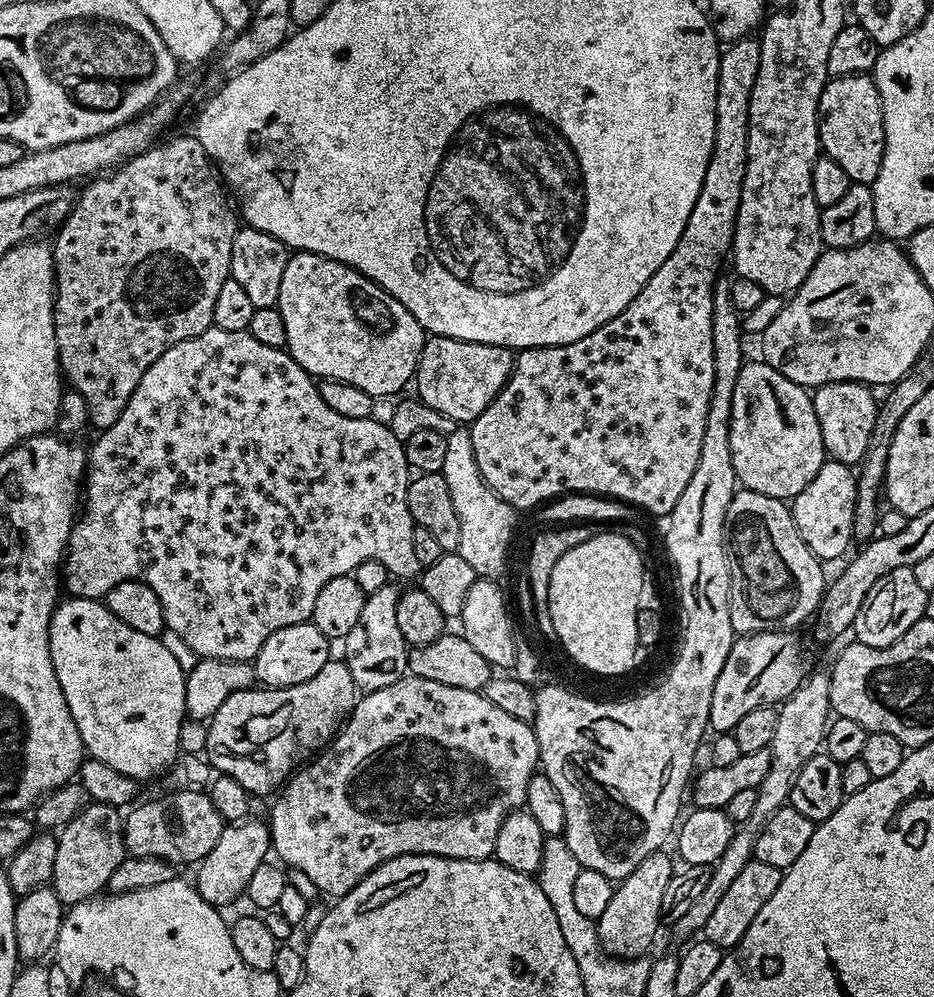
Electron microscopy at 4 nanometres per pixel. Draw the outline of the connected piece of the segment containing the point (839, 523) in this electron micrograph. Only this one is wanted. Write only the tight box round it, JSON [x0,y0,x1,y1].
[791,459,857,562]

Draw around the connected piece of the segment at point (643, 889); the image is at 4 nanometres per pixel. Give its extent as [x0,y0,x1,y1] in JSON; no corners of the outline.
[596,850,674,960]

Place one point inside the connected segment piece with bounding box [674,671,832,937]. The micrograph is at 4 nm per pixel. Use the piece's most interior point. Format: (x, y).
(803, 719)

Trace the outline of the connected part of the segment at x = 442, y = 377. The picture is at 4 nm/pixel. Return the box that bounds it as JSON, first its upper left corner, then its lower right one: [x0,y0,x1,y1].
[414,335,514,426]

